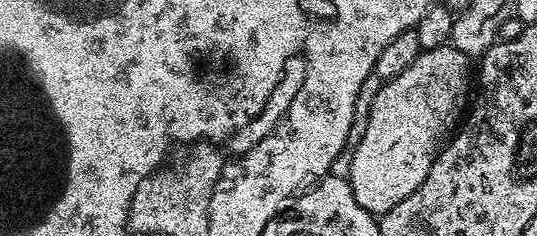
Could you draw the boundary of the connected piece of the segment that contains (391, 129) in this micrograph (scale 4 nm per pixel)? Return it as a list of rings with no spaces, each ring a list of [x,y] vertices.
[[[452,45],[422,50],[421,55],[415,57],[415,61],[411,61],[411,65],[403,69],[403,73],[399,73],[399,77],[380,84],[381,88],[369,107],[369,120],[361,131],[361,140],[349,159],[347,172],[355,201],[359,201],[359,205],[363,205],[363,209],[367,209],[374,217],[379,217],[387,213],[387,209],[399,205],[403,197],[411,197],[411,193],[415,193],[415,189],[419,189],[419,185],[427,181],[431,165],[466,114],[467,104],[471,99],[469,63],[470,56],[459,53],[459,49]]]

